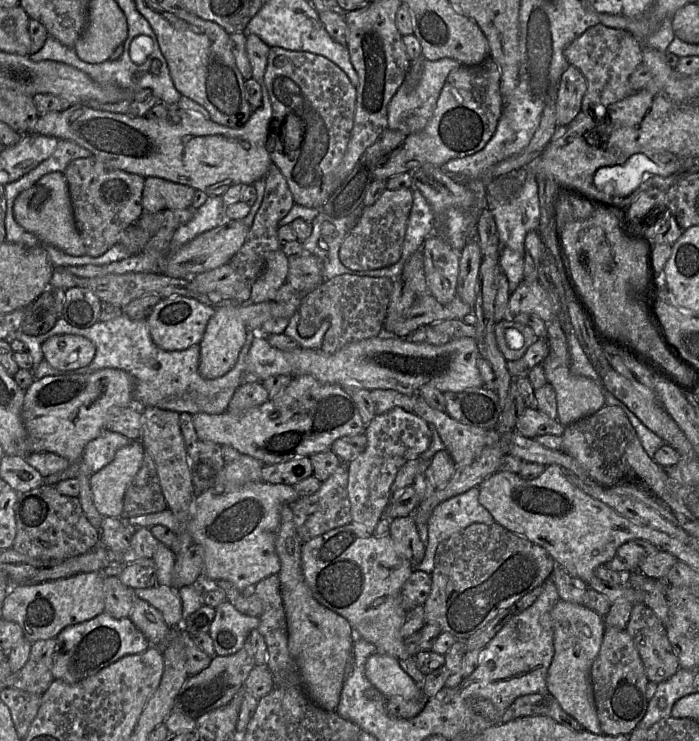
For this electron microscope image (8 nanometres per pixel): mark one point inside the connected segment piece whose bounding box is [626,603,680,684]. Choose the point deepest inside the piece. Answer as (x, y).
(649, 634)

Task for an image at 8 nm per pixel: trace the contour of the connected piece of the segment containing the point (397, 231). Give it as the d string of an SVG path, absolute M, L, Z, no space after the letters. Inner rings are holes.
M407 188L385 190L374 205L363 208L357 224L340 248L339 257L342 264L353 271L368 271L397 263L402 255L412 205L412 188Z

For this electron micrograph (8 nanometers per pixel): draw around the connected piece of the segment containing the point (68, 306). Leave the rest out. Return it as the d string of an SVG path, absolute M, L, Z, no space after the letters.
M84 287L65 290L65 302L61 317L77 328L89 328L99 321L100 298Z

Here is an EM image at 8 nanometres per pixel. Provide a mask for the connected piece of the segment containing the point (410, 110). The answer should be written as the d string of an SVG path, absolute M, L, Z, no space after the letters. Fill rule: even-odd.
M442 58L437 61L424 59L423 65L423 73L420 81L413 88L408 88L408 80L406 77L406 80L388 105L387 128L399 130L407 136L420 132L425 128L433 116L437 102L449 74L462 66L460 62L452 58Z

